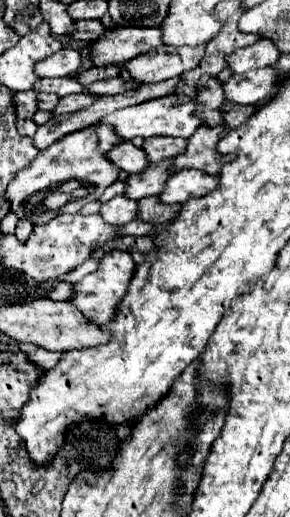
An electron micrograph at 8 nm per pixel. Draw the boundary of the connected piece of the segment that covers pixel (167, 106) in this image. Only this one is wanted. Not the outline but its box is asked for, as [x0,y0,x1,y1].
[102,94,204,140]

